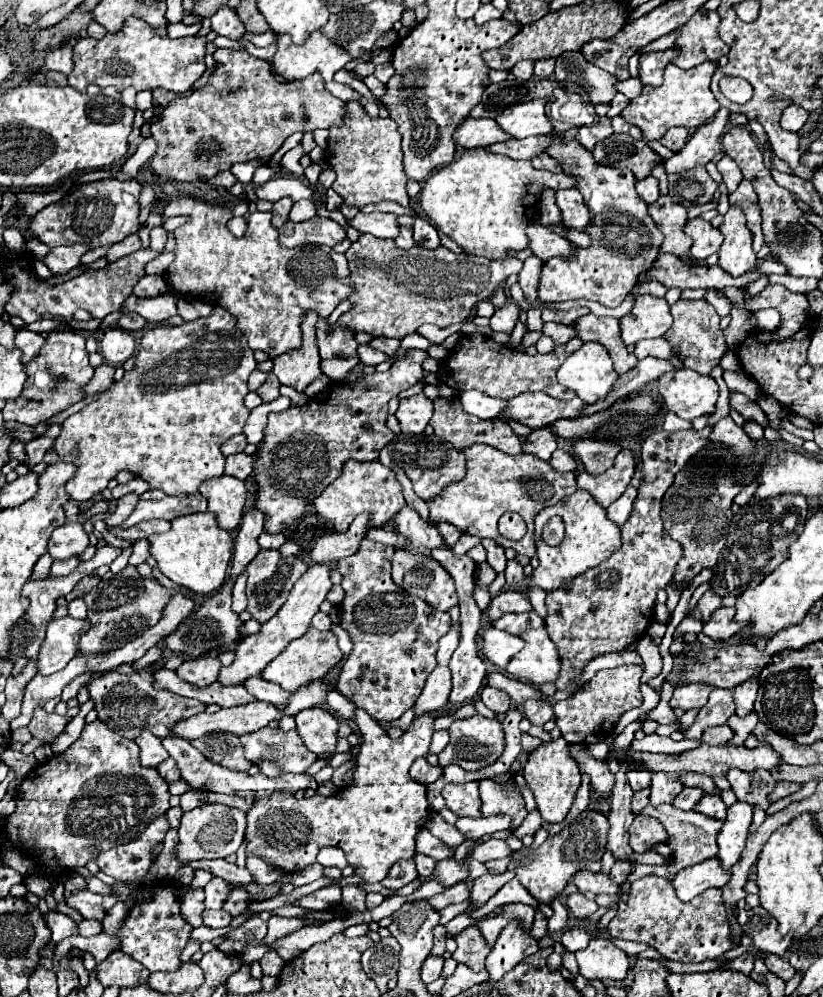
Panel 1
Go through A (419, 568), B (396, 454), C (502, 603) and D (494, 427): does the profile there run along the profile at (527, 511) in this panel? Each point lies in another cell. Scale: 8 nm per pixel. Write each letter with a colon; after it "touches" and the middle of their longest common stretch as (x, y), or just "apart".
A: apart
B: touches (455, 481)
C: apart
D: touches (492, 446)

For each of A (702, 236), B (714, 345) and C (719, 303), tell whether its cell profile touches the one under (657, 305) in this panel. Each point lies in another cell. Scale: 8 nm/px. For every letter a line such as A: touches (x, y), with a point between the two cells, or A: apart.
A: apart
B: touches (672, 321)
C: apart

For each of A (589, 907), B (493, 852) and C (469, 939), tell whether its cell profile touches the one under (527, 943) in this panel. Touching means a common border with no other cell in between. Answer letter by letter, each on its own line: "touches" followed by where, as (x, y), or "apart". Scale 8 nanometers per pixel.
A: apart
B: apart
C: touches (487, 957)

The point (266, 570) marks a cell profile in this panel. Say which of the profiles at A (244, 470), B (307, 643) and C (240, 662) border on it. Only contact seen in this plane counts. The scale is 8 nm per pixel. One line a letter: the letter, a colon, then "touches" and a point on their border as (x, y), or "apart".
A: apart
B: apart
C: touches (286, 598)

